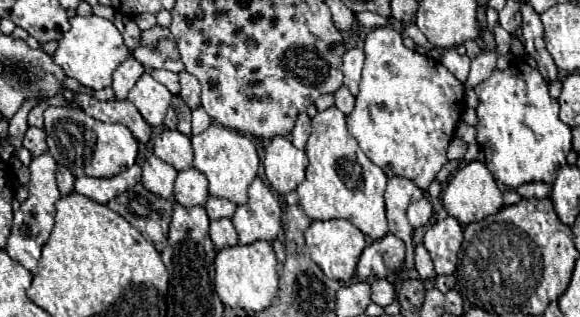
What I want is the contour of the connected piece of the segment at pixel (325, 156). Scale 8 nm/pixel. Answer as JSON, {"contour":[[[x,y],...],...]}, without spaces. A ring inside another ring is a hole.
{"contour":[[[333,106],[317,112],[317,116],[313,118],[313,132],[307,140],[305,154],[309,158],[307,176],[297,186],[299,202],[305,214],[311,220],[345,218],[371,240],[383,238],[383,234],[389,232],[383,202],[387,176],[363,154],[357,142],[349,136],[347,120],[341,110]]]}

